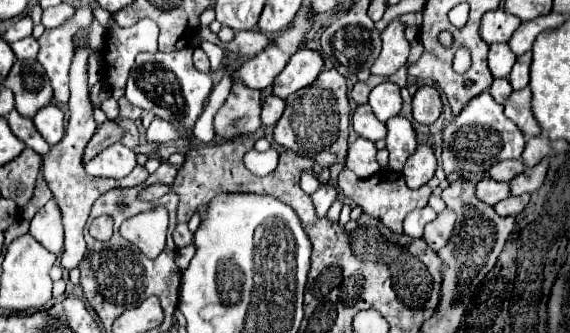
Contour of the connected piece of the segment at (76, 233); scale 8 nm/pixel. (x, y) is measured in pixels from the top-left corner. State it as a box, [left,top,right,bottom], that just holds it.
[43,47,149,269]

